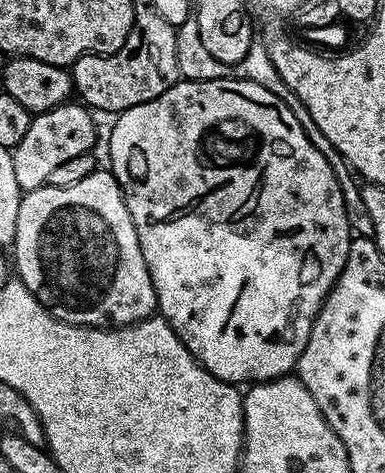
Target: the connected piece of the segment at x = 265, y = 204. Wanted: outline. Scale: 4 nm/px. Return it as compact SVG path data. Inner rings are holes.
M232 77L216 78L206 82L179 80L174 86L167 88L167 92L163 92L163 96L155 96L155 100L151 100L147 104L135 104L131 108L122 110L120 114L116 115L114 122L117 123L114 124L113 131L109 134L110 163L108 162L108 165L121 186L125 203L131 212L131 220L135 224L135 232L139 236L139 248L143 252L143 260L147 264L153 287L157 293L157 310L160 317L164 318L167 325L173 329L175 336L179 336L179 340L188 348L195 361L203 368L207 368L207 372L211 372L211 376L215 376L219 380L234 384L242 384L241 382L256 384L270 382L272 378L283 378L292 375L303 348L307 348L307 340L311 336L311 328L317 318L317 313L321 311L321 303L324 302L325 297L328 296L330 290L337 283L337 277L343 272L351 241L351 231L345 205L343 204L343 192L339 188L339 180L335 180L335 172L331 172L331 164L327 160L323 160L323 152L319 152L319 148L315 148L315 144L311 144L311 140L307 140L307 132L303 132L299 120L295 120L295 112L291 112L291 108L287 108L287 104L283 104L283 100L279 100L279 96L275 96L275 92L267 92L267 88L249 82L245 78Z

